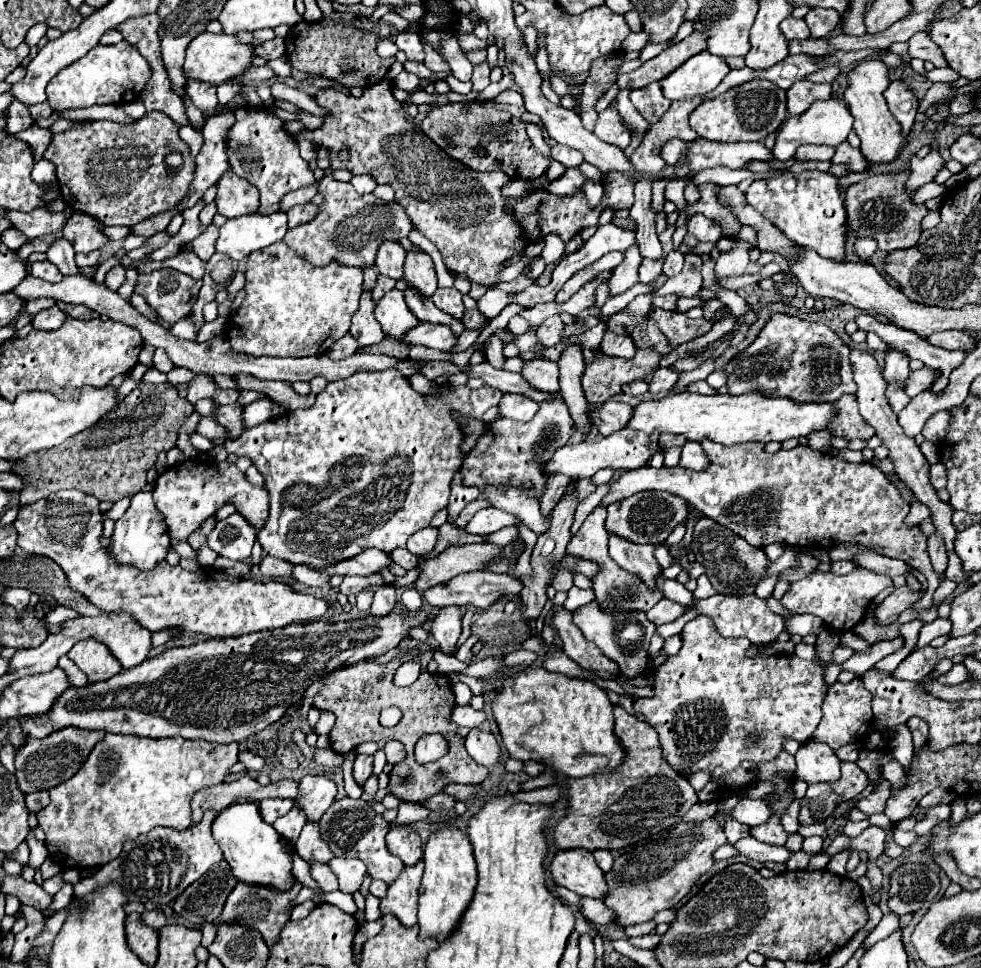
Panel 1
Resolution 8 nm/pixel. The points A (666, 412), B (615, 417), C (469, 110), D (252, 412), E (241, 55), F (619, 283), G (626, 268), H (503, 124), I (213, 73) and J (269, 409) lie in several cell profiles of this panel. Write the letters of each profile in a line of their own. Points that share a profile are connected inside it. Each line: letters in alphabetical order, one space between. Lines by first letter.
A
B
C H
D J
E I
F G

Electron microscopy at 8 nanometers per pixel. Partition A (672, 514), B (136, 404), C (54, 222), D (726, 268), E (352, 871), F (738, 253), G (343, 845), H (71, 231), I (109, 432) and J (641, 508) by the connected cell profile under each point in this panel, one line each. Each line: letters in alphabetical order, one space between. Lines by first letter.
A J
B I
C
D F
E
G
H

